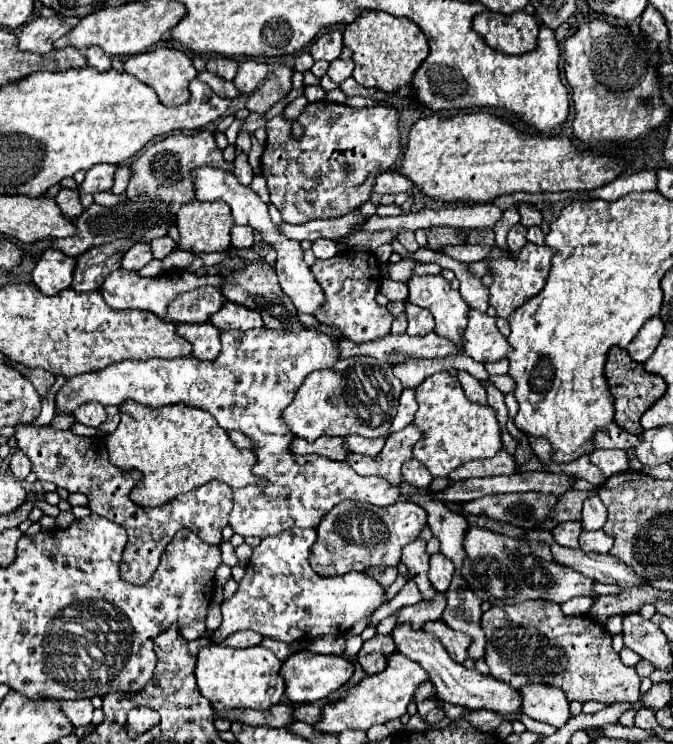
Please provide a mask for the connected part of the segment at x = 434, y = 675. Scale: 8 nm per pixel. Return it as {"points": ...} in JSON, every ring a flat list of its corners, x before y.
{"points":[[399,623,395,625,395,629,391,631,391,637,397,645,397,651,403,653,405,657,409,657,411,661,419,663,431,677,431,683,435,685,435,691,439,697,443,697,443,701,451,703,451,705,461,705,467,709,487,709,487,711,495,711,499,713,503,719,507,721,519,721,521,711,521,693,519,689,513,689,511,685,505,685,503,681,491,677,491,675,481,675,475,669,465,669,463,665,451,661,451,657,447,657,447,651,443,649,441,641,435,639,435,635,423,631,423,629,413,629,409,623]]}

